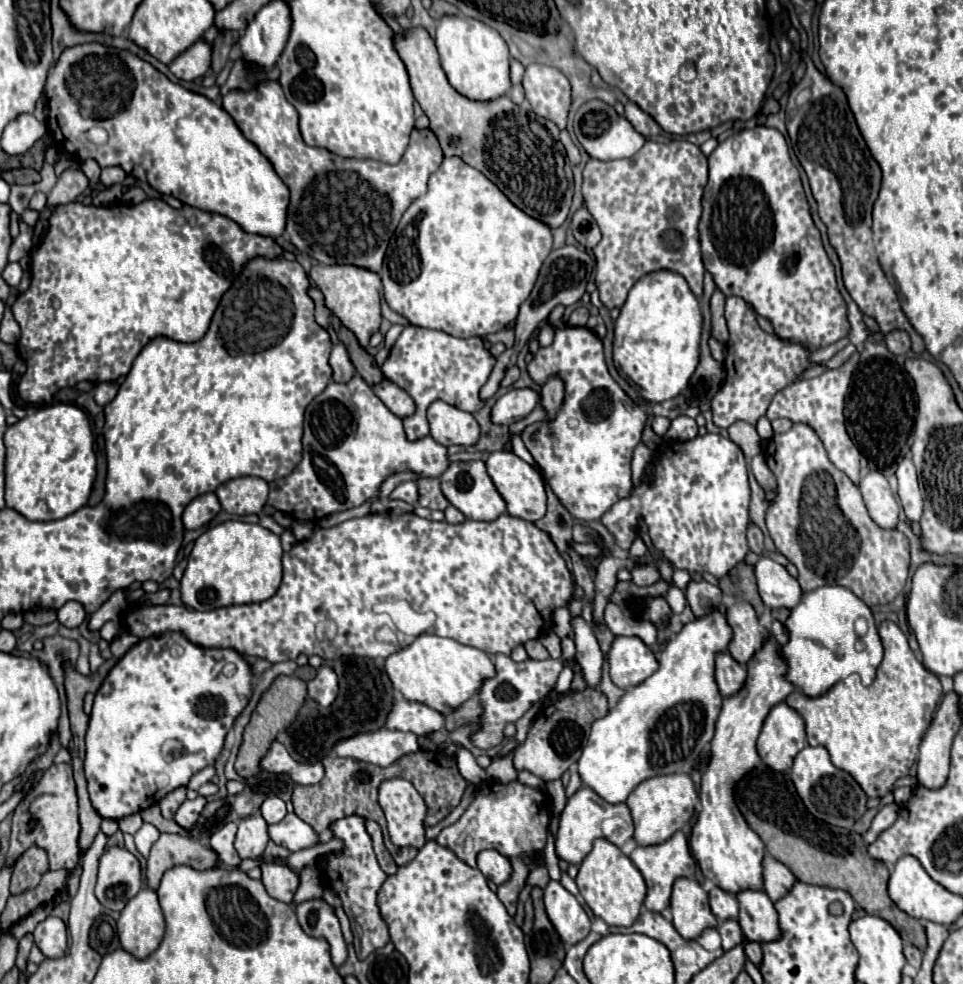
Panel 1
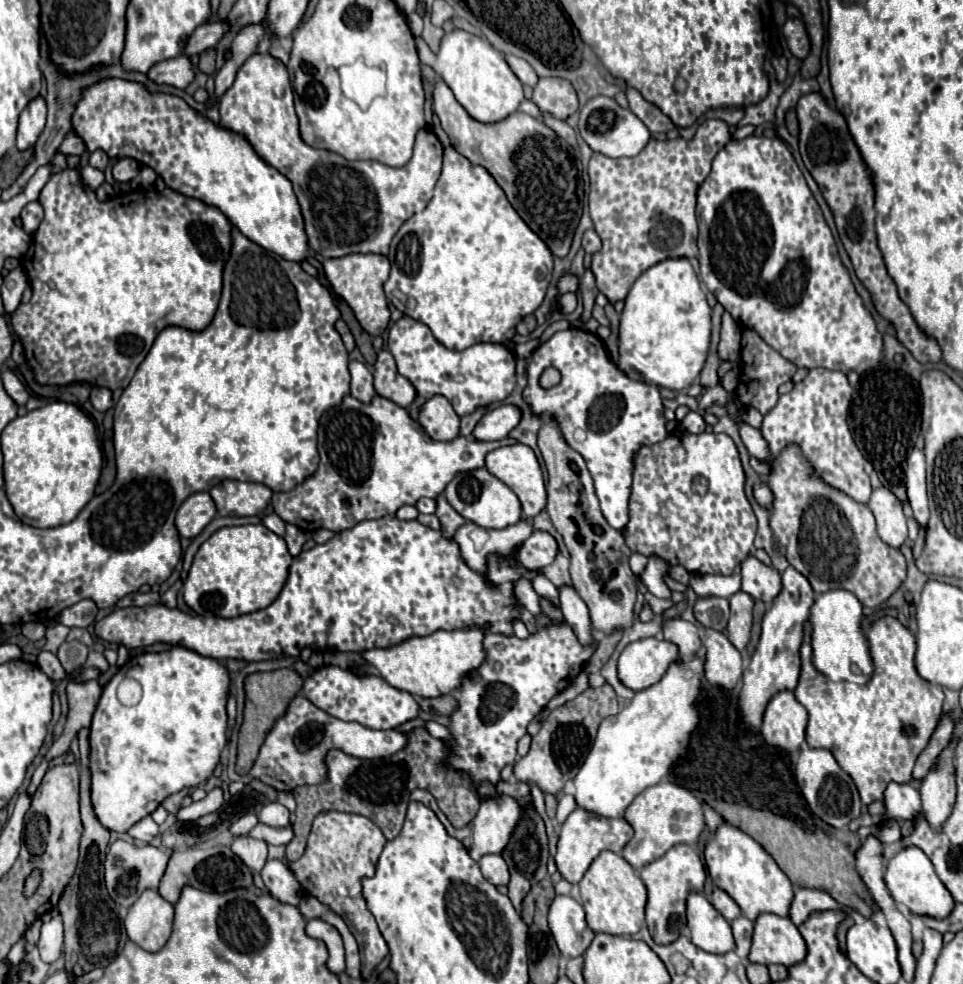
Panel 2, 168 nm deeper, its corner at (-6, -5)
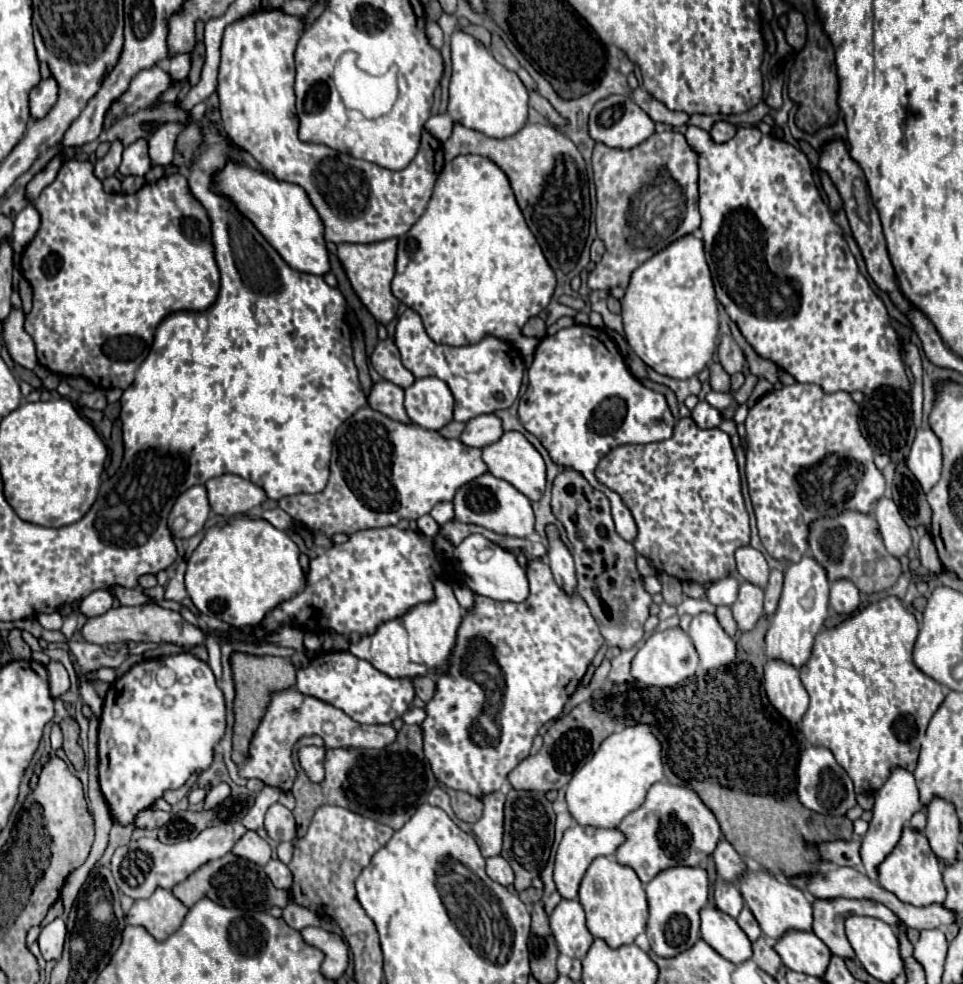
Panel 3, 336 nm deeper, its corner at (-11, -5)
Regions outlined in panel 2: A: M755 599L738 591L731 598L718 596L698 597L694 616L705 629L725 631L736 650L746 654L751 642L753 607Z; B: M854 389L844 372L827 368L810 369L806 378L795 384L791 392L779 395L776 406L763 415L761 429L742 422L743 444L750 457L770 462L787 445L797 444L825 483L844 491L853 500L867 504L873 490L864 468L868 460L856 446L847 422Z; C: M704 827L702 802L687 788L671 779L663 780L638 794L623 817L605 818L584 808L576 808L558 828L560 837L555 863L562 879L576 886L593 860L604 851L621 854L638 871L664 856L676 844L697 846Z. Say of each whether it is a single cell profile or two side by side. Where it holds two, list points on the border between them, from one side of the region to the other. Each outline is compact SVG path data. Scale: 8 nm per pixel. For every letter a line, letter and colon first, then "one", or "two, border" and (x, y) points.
A: two, border (729, 599), (729, 614), (725, 630)
B: two, border (761, 429), (761, 435), (767, 441), (768, 451), (772, 459)
C: two, border (623, 816), (633, 829), (633, 834), (621, 849), (621, 853)

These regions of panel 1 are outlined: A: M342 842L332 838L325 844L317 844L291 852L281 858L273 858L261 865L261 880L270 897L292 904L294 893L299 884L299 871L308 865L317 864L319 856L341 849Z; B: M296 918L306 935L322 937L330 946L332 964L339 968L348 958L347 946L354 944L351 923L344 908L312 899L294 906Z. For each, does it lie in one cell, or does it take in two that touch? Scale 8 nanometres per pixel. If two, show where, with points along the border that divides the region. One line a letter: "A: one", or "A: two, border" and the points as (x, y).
A: two, border (270, 860), (283, 864), (298, 873)
B: two, border (333, 907), (341, 934), (347, 945)

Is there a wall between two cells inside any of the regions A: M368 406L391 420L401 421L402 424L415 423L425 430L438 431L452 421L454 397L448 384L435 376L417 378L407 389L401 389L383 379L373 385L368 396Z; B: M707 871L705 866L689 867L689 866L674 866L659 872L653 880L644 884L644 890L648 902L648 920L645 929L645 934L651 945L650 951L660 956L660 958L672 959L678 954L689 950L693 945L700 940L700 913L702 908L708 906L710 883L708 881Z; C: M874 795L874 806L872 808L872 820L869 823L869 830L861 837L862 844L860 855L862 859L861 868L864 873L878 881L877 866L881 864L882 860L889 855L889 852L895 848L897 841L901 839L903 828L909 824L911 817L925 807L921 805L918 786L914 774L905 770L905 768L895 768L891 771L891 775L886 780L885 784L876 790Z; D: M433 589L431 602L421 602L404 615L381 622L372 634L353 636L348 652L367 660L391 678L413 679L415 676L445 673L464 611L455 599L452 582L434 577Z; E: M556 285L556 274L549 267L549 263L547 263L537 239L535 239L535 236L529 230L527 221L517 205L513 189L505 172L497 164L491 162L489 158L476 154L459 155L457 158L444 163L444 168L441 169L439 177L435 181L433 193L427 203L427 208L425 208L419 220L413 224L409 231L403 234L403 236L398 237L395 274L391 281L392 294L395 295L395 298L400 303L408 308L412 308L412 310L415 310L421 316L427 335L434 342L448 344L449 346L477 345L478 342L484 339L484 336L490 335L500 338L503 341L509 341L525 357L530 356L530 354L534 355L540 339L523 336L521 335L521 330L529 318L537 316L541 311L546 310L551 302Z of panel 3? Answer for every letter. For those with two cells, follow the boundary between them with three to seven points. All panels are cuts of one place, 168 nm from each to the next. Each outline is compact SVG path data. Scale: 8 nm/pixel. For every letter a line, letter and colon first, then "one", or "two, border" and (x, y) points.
A: two, border (404, 389), (403, 406), (412, 422)
B: one
C: one
D: one
E: one

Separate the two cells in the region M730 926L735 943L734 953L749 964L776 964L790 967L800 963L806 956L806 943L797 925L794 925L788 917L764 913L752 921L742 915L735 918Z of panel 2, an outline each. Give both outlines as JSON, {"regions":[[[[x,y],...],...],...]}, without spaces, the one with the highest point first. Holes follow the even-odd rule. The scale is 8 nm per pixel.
{"regions":[[[[764,913],[753,920],[753,923],[747,963],[790,967],[804,960],[806,943],[797,925],[788,917]]],[[[740,916],[730,923],[732,935],[734,938],[735,949],[734,953],[740,959],[747,959],[751,948],[751,938],[753,936],[754,923],[746,916]]]]}

